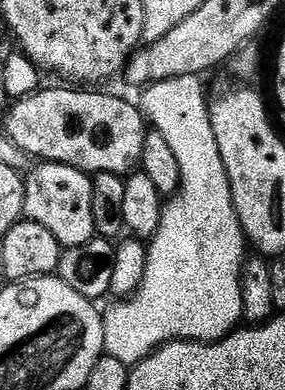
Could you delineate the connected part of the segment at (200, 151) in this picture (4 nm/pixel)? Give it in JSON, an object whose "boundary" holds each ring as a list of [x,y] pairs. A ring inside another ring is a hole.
{"boundary":[[[200,77],[166,79],[147,86],[138,100],[138,108],[147,124],[157,129],[165,137],[166,143],[170,143],[170,151],[174,151],[174,159],[178,159],[182,179],[180,189],[165,204],[158,231],[147,242],[146,275],[142,275],[142,283],[131,297],[113,300],[113,305],[102,313],[105,354],[130,367],[139,365],[169,341],[220,341],[236,332],[244,321],[240,272],[244,270],[246,260],[246,238],[234,211],[230,179],[226,175],[222,155],[218,155],[210,97],[204,94],[202,82]]]}

